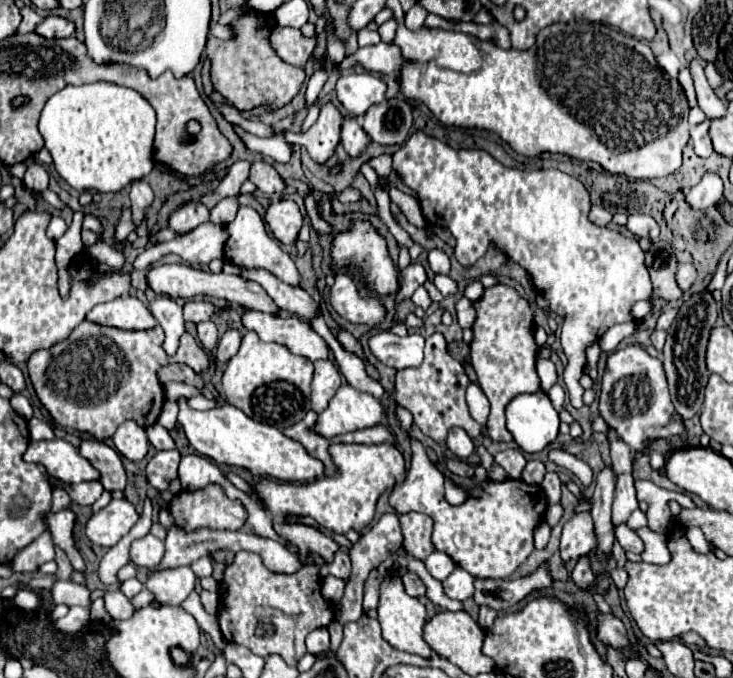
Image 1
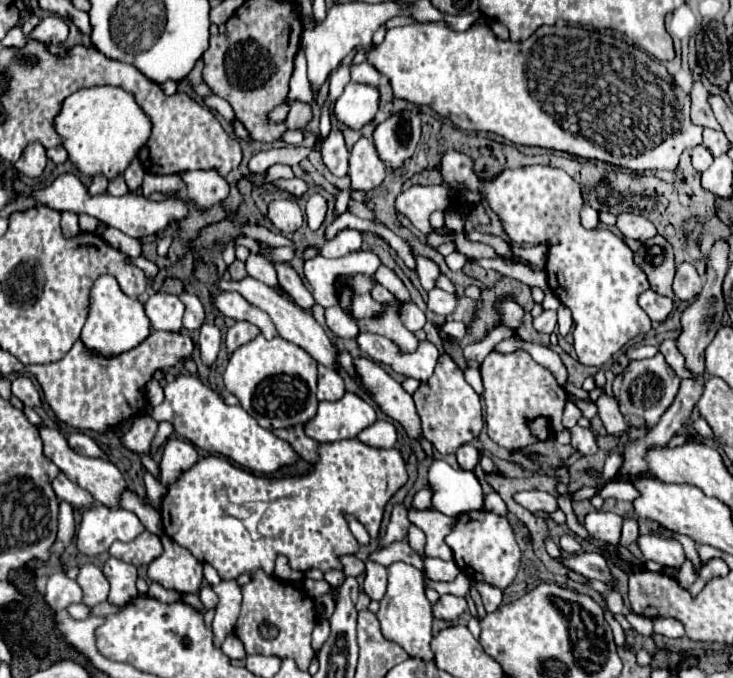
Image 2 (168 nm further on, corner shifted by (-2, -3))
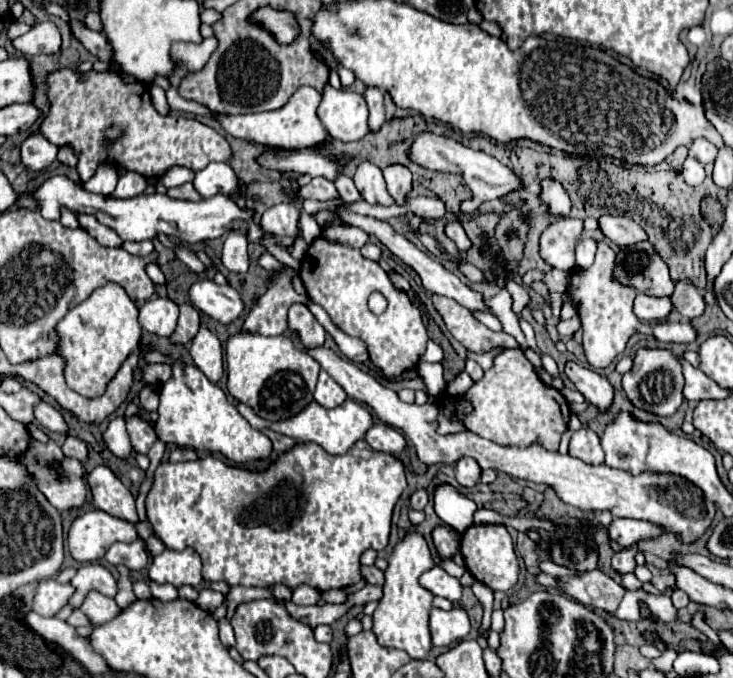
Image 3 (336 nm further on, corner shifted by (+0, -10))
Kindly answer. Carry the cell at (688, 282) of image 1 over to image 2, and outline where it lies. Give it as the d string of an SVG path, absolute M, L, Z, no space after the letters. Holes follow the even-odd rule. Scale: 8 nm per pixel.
M681 263L677 267L677 275L673 281L673 291L679 301L693 301L703 287L703 281L697 269L691 263Z

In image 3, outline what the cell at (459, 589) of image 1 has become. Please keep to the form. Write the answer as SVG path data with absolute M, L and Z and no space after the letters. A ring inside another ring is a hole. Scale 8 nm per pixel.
M457 604L451 610L433 608L431 618L429 618L429 626L431 626L433 646L455 644L461 638L465 638L471 630L471 622L467 618L467 612L463 608L459 608Z

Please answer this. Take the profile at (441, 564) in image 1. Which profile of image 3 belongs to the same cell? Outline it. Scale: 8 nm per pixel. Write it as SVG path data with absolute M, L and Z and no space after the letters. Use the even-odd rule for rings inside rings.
M439 564L433 566L431 570L427 570L421 578L419 578L421 586L427 588L431 594L435 596L443 596L447 600L451 600L453 604L457 604L461 600L461 594L463 594L463 588L459 584L457 578L449 576Z

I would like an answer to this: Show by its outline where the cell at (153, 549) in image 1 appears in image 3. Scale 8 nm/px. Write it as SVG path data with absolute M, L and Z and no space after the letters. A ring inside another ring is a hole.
M135 540L131 544L123 544L123 542L115 542L107 554L105 554L105 560L109 564L123 564L127 566L129 570L141 570L147 566L149 562L149 550L147 550L147 544L145 540Z

